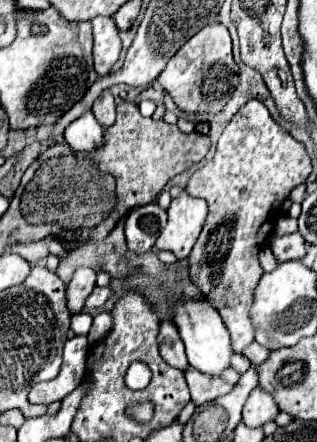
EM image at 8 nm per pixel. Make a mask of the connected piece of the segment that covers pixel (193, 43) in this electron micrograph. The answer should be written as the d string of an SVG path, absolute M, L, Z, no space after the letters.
M207 24L179 48L179 52L169 60L167 68L157 80L179 106L179 110L187 114L217 114L229 102L233 88L237 86L237 78L239 68L233 62L229 30L223 24Z

